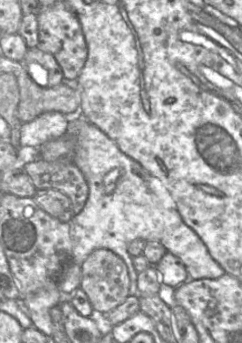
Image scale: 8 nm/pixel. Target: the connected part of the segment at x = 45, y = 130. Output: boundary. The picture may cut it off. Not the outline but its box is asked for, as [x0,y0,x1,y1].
[21,112,226,298]

